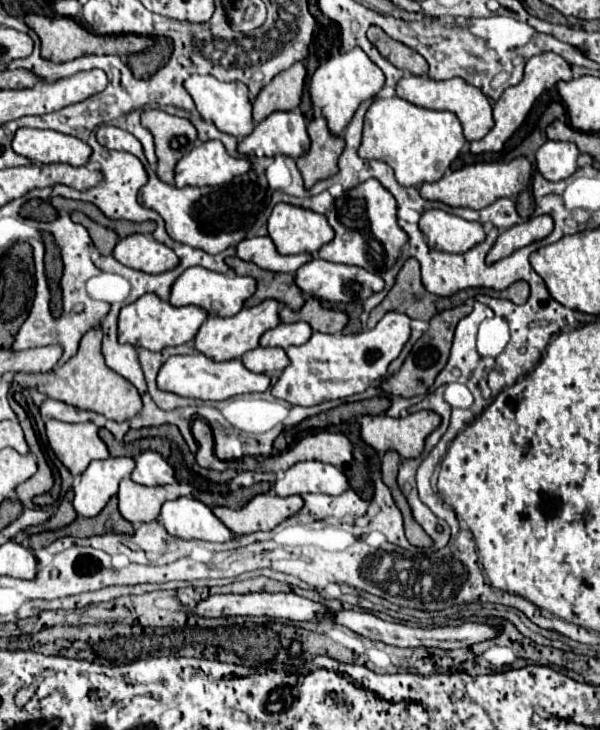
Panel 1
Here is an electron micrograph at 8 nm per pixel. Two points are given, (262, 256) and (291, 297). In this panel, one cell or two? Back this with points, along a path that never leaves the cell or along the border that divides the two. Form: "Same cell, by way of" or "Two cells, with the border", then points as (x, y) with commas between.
Two cells, with the border (235, 256), (244, 261), (251, 261), (255, 263), (255, 266), (266, 271), (294, 274)

